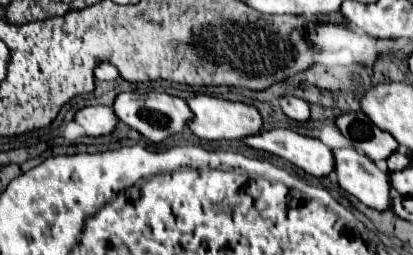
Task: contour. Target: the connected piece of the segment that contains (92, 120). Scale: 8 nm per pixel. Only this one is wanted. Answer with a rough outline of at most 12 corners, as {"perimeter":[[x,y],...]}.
{"perimeter":[[85,106],[73,120],[93,138],[111,134],[113,108]]}

